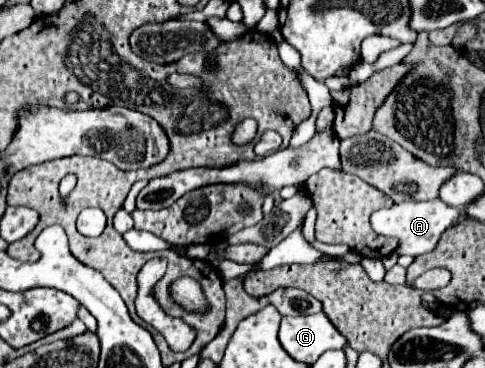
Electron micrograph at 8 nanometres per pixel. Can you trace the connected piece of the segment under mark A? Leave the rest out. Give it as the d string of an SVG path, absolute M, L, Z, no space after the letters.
M433 199L433 201L405 201L405 203L397 203L393 207L375 211L371 215L371 227L379 235L397 237L399 239L399 247L397 247L399 255L423 255L423 253L429 253L429 251L435 249L441 233L445 229L449 229L453 223L457 223L459 215L461 215L459 209L449 207L441 199Z

